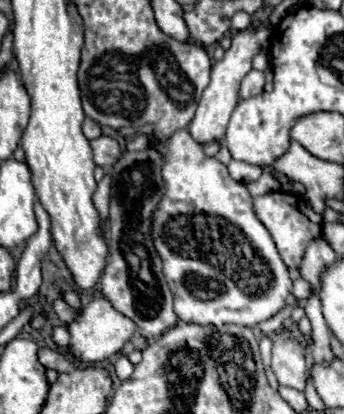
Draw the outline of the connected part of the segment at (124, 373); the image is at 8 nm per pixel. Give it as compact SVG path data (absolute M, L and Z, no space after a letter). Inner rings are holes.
M124 355L116 361L114 367L116 367L116 375L118 375L118 379L122 379L122 381L128 379L128 377L132 375L132 371L134 371L134 365L132 365L132 363L128 361L128 357L124 357Z

